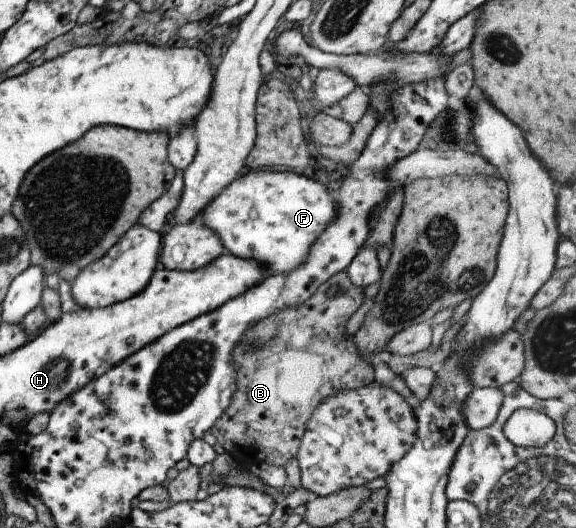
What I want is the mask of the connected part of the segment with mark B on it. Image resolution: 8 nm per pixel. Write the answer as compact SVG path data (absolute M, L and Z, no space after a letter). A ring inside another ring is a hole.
M346 271L338 272L331 276L328 282L323 283L317 288L313 296L305 300L303 304L299 304L299 306L295 306L295 308L285 308L285 310L280 310L277 314L271 314L271 316L263 318L263 320L257 320L257 322L253 324L253 328L249 328L243 335L243 338L239 340L239 344L237 344L233 352L233 358L231 358L231 362L233 362L233 366L235 366L237 371L237 390L235 390L235 394L233 394L229 406L225 408L225 412L223 412L221 418L213 424L209 433L211 441L218 441L219 444L223 446L224 452L228 452L232 457L236 457L236 464L239 467L250 469L251 465L256 466L257 464L273 464L275 466L284 467L291 458L297 456L301 438L305 432L305 424L307 424L307 421L313 415L319 402L323 402L323 400L329 398L331 394L343 392L343 384L347 384L347 382L353 378L353 374L357 374L357 386L359 386L359 388L365 386L365 384L375 382L373 375L374 368L369 359L361 358L361 354L359 354L359 350L357 350L357 344L355 344L354 336L348 335L346 329L347 320L349 320L349 318L353 316L353 313L357 312L363 305L363 302L367 300L363 290L363 288L355 286L355 284L351 282L351 278L349 278L349 274L347 274ZM331 286L341 286L341 292L337 294L336 298L329 298L329 296L327 296L327 290L329 290Z

